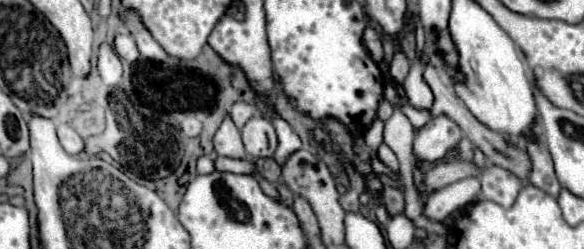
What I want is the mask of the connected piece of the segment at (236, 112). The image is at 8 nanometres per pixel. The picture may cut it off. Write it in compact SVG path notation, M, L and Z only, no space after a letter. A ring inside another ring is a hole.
M239 101L239 103L235 103L233 107L231 107L231 111L229 111L229 115L231 115L231 119L233 119L233 123L241 129L253 115L257 113L257 109L255 107L251 107L249 103L243 103L243 101Z

